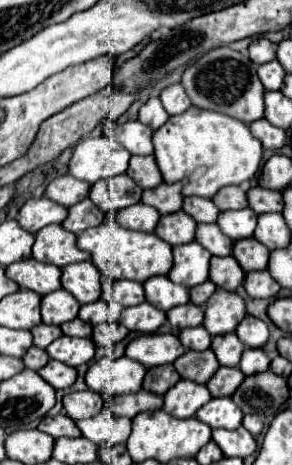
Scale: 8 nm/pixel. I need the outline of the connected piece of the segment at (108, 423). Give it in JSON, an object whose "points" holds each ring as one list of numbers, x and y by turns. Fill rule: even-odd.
{"points":[[103,409,99,415,91,419,81,419,77,423,83,437,87,437,93,443,107,443,107,445,119,445,129,439,131,433,131,419,117,417,113,411]]}

